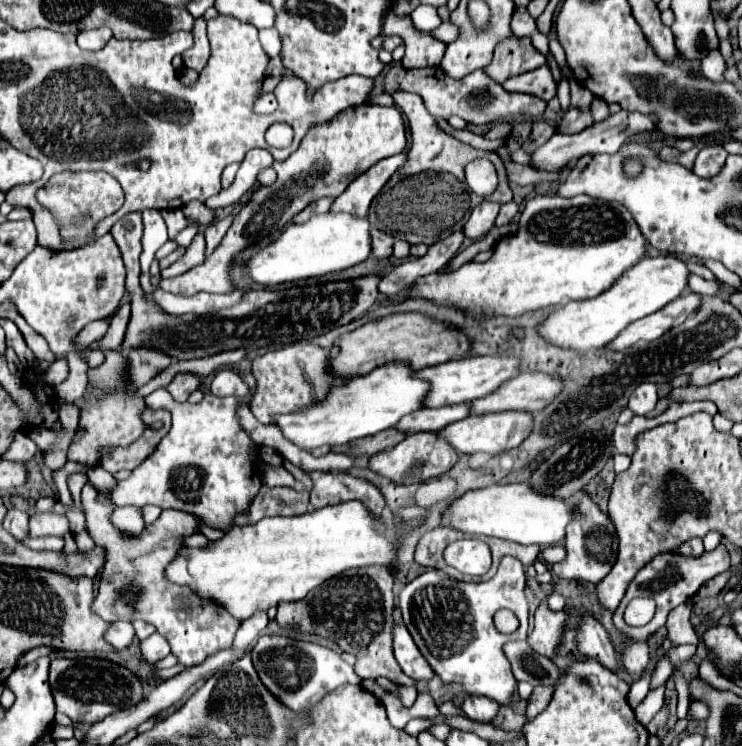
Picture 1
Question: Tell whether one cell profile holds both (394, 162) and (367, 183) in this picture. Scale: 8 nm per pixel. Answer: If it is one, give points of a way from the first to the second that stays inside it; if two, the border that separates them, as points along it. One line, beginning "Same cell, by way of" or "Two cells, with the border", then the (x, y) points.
Same cell, by way of (381, 177)

